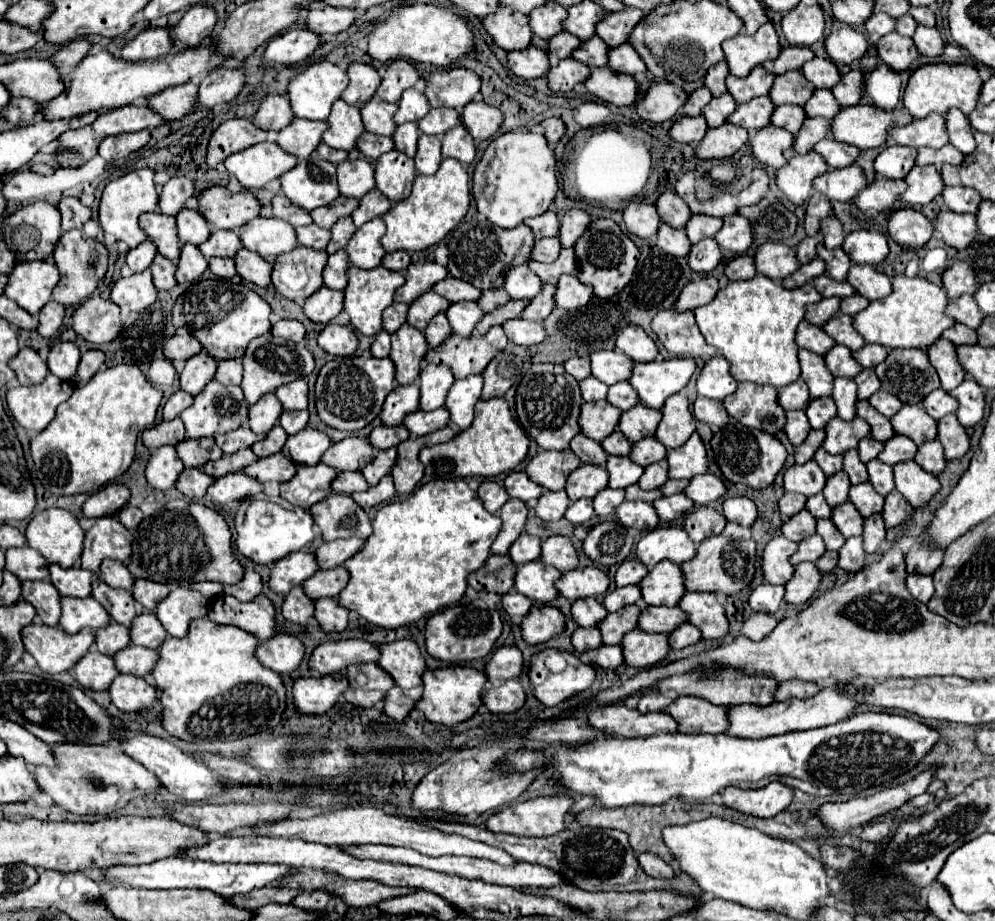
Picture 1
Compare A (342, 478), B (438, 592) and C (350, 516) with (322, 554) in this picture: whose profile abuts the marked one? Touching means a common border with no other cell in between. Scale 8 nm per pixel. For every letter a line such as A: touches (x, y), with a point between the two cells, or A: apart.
A: apart
B: touches (355, 553)
C: touches (345, 537)

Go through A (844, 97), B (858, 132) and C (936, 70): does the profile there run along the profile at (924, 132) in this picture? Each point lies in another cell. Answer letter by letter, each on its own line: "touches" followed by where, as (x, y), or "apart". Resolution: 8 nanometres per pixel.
A: apart
B: touches (898, 125)
C: touches (929, 114)

